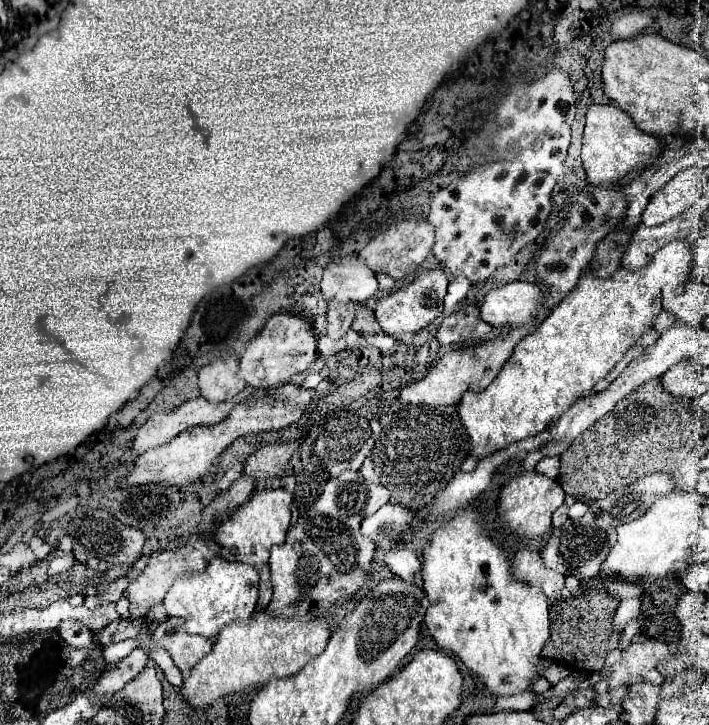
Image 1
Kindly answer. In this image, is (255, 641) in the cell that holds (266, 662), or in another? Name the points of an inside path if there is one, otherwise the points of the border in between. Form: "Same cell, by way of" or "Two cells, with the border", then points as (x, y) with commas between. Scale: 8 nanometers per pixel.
Same cell, by way of (256, 653)

